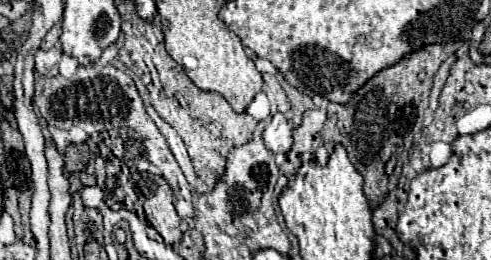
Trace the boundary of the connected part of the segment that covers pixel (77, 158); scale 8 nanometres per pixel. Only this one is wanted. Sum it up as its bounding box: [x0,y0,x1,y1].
[65,145,89,173]

